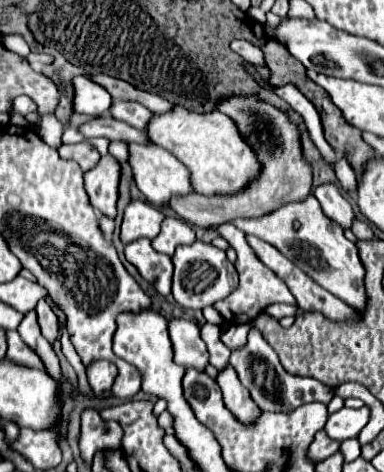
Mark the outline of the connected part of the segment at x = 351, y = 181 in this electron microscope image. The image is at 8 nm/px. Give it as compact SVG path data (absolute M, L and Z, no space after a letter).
M340 157L340 159L336 161L334 171L336 171L336 177L338 177L338 181L340 181L342 189L354 195L354 193L356 193L356 187L358 187L358 179L356 179L354 169L346 163L346 159L344 159L344 157Z

